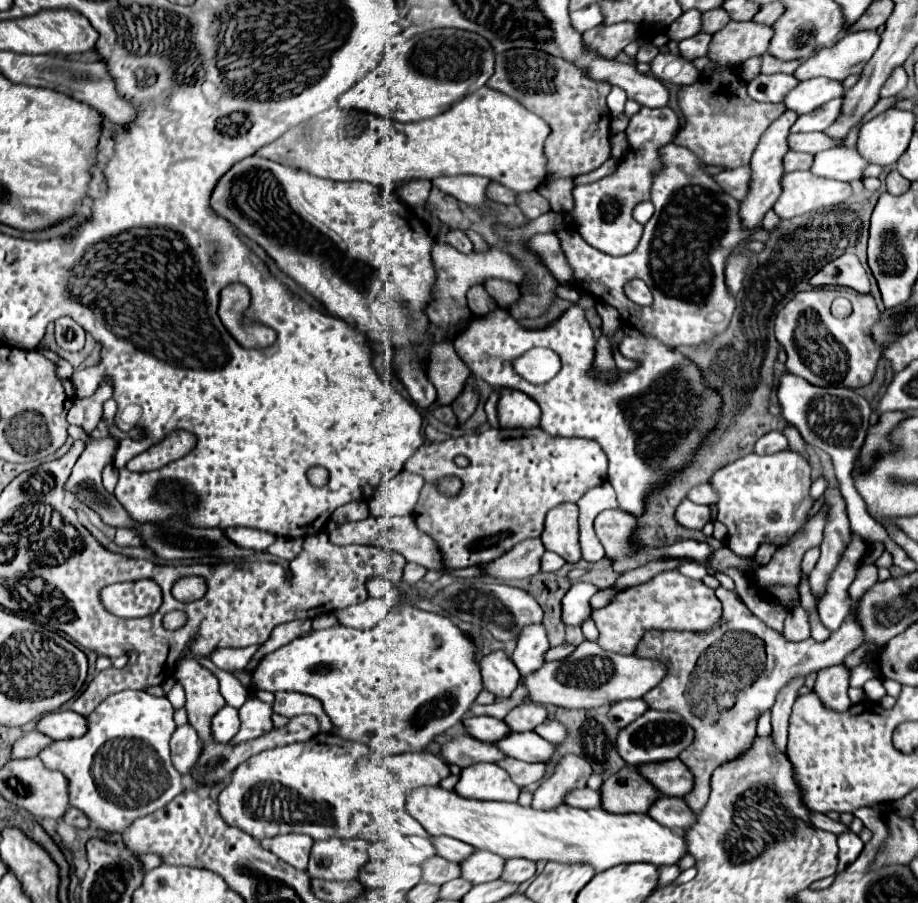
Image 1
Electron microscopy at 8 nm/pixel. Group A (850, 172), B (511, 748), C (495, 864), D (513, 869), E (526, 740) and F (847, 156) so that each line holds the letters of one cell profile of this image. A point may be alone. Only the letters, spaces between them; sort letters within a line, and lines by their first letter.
A F
B E
C
D

